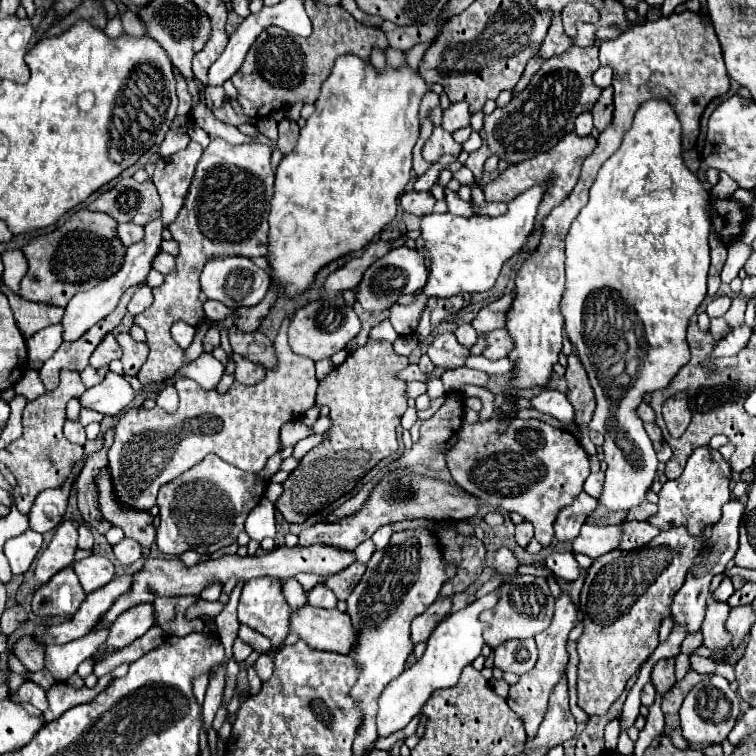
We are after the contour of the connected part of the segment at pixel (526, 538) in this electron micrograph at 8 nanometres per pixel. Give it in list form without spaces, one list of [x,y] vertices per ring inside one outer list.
[[[528,520],[516,524],[516,542],[526,548],[526,544],[530,542],[530,538],[532,538],[532,524]]]

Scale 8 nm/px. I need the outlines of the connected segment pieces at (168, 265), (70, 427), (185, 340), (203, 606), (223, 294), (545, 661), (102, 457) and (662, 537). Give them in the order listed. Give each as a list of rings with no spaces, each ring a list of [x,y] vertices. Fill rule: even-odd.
[[[161,250],[154,258],[152,268],[165,276],[175,268],[175,257]]]
[[[66,420],[64,424],[64,434],[70,442],[76,442],[76,444],[84,444],[86,442],[86,434],[84,434],[84,426],[80,422],[74,422],[74,420]]]
[[[176,322],[172,326],[172,338],[182,346],[182,348],[188,348],[192,344],[192,338],[194,338],[194,328],[184,324],[184,322]]]
[[[200,598],[186,610],[186,618],[192,620],[192,618],[200,618],[200,616],[216,616],[222,608],[224,608],[224,604],[220,604],[220,602],[208,602],[208,600]]]
[[[240,256],[210,260],[202,270],[202,292],[210,300],[218,300],[228,308],[256,306],[266,296],[270,282],[272,282],[270,274],[266,274],[262,268],[258,268],[250,258],[240,258]]]
[[[562,590],[560,596],[554,602],[554,616],[552,616],[550,626],[544,632],[540,632],[540,634],[534,636],[534,640],[538,644],[538,662],[536,662],[534,670],[522,674],[520,680],[510,686],[510,694],[508,694],[508,706],[522,718],[528,738],[536,736],[538,726],[540,726],[544,714],[548,712],[548,698],[550,698],[554,686],[560,682],[560,678],[568,670],[570,658],[568,658],[568,650],[566,650],[566,640],[568,640],[568,632],[576,624],[578,624],[578,608],[572,602],[570,594]]]
[[[108,428],[106,430],[106,438],[104,438],[104,448],[100,452],[96,452],[94,456],[88,458],[84,470],[80,472],[78,476],[78,492],[76,492],[76,498],[78,498],[78,510],[84,518],[84,522],[94,528],[96,532],[100,534],[106,534],[110,530],[110,524],[100,516],[100,510],[98,510],[98,504],[96,504],[96,484],[94,484],[94,474],[96,474],[96,468],[102,468],[108,458],[108,448],[112,446],[114,441],[114,428]]]
[[[676,526],[666,532],[660,532],[648,546],[638,550],[612,550],[594,560],[588,568],[584,588],[580,592],[580,612],[584,622],[584,632],[578,638],[576,650],[580,656],[578,662],[578,706],[592,714],[606,714],[610,704],[624,692],[626,682],[640,670],[640,666],[650,658],[656,650],[658,642],[658,628],[664,618],[670,616],[672,596],[682,588],[688,568],[692,566],[694,558],[702,554],[708,536],[692,536],[686,526]]]

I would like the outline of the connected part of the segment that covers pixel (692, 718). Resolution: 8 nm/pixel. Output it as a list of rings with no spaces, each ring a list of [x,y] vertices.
[[[712,676],[708,680],[698,682],[688,696],[684,698],[684,704],[680,708],[680,728],[684,738],[690,744],[704,744],[704,742],[712,742],[712,744],[720,744],[728,732],[734,728],[736,716],[740,714],[738,710],[740,700],[736,696],[736,692],[730,690],[730,684],[726,678],[722,676]]]

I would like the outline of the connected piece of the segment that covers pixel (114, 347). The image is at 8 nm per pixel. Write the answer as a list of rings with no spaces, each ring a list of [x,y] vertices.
[[[110,332],[102,338],[102,342],[96,346],[94,350],[94,368],[102,368],[102,366],[108,366],[112,360],[120,358],[122,356],[122,348],[120,344],[116,342],[116,336]]]

